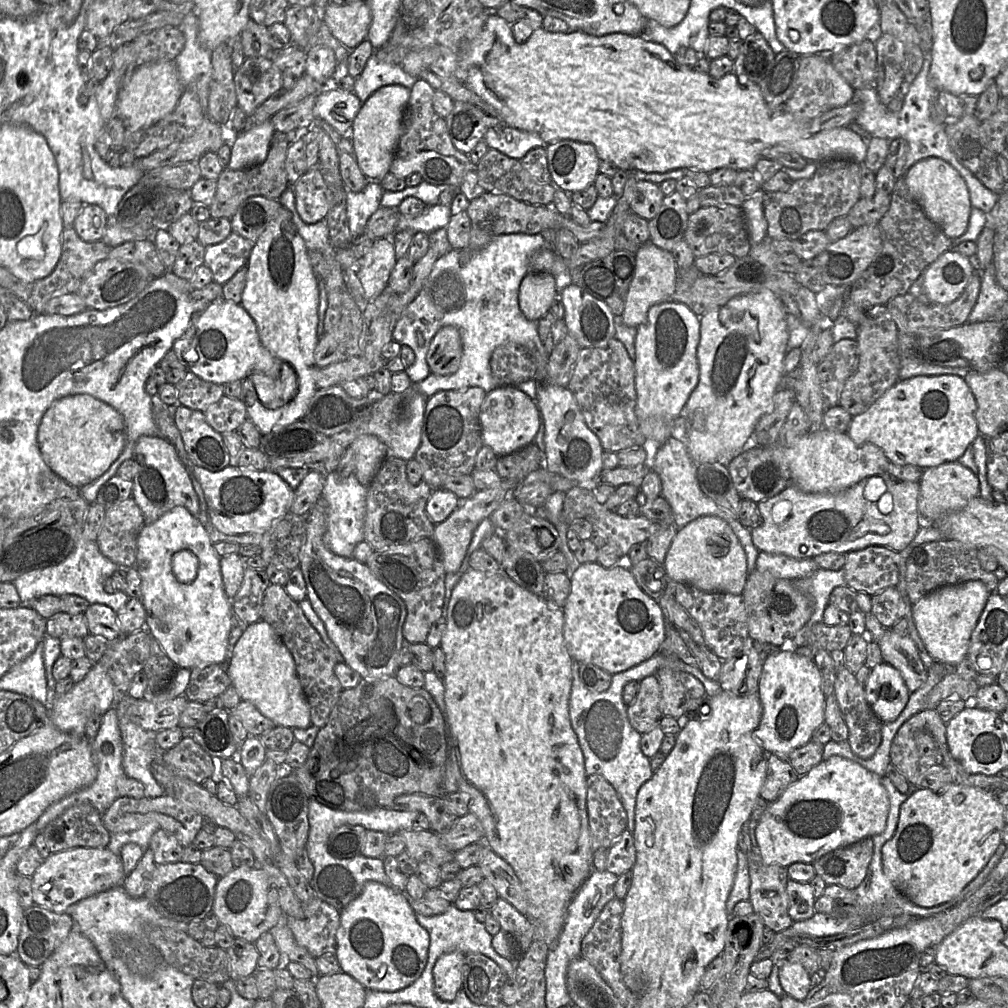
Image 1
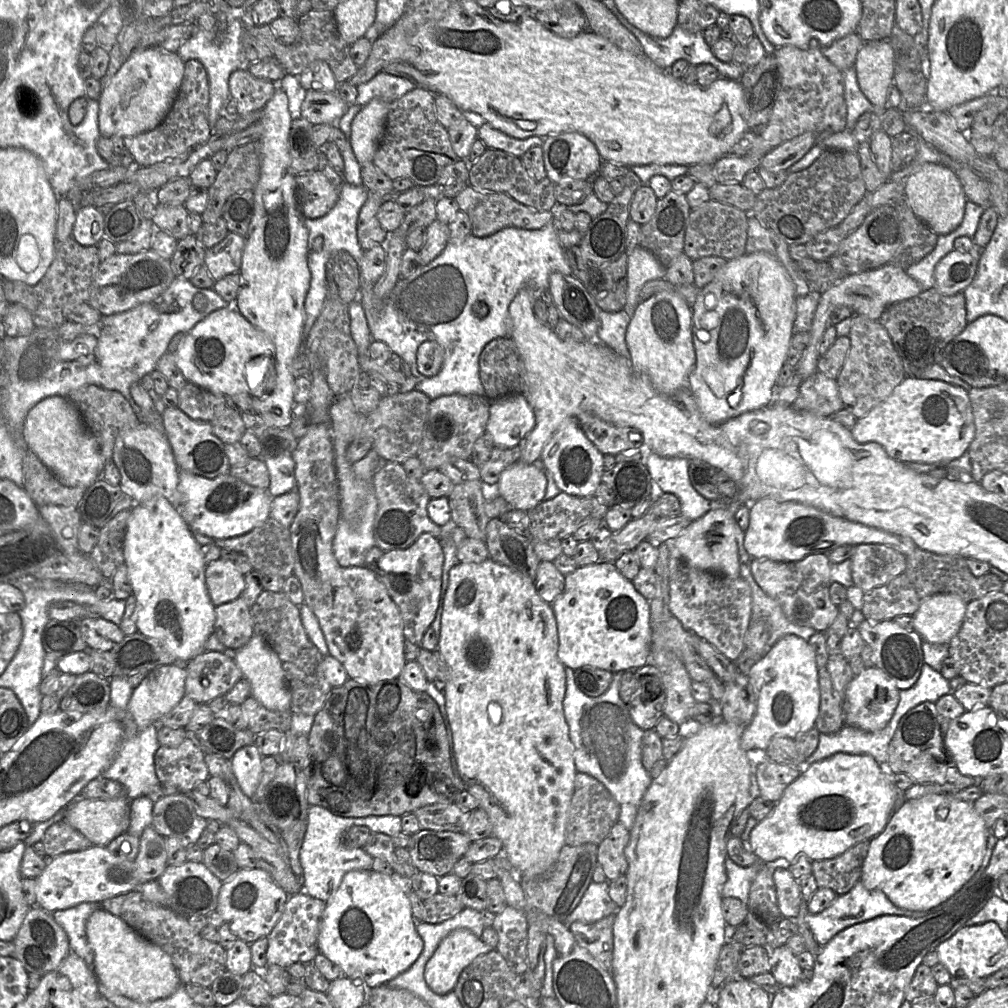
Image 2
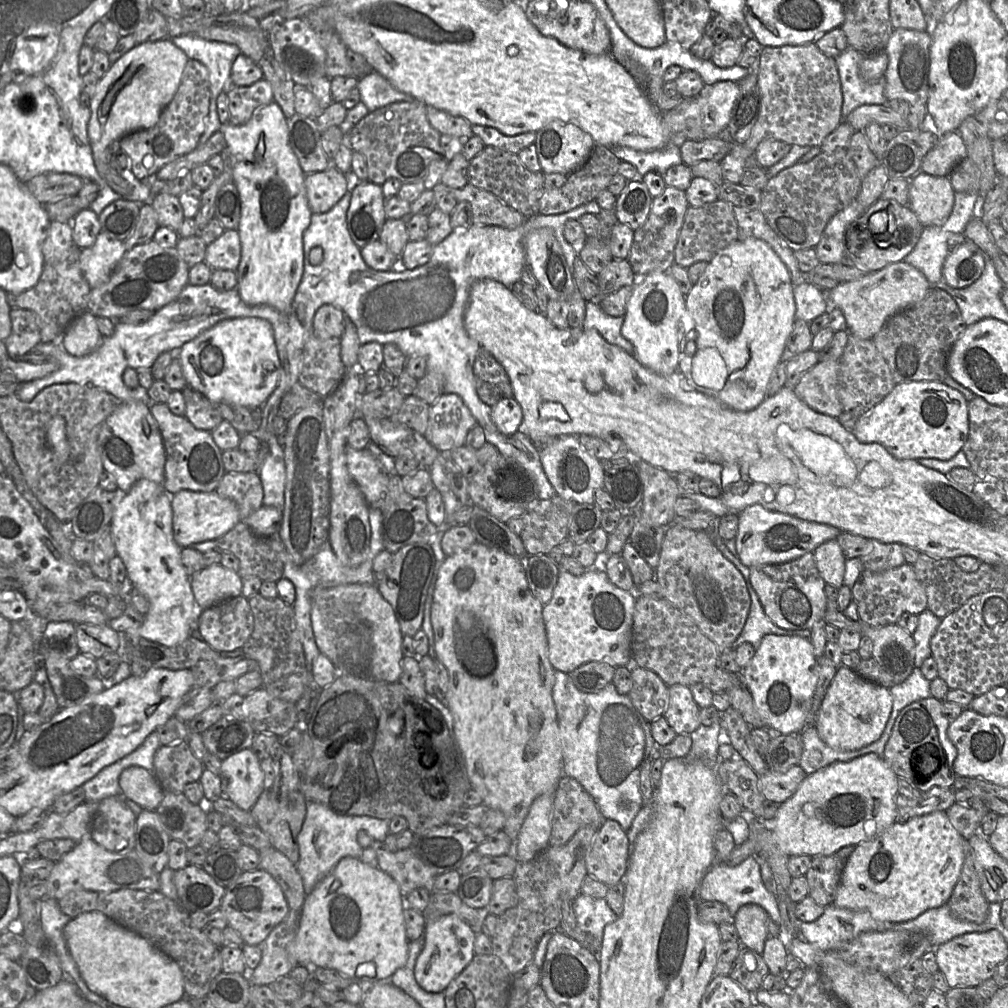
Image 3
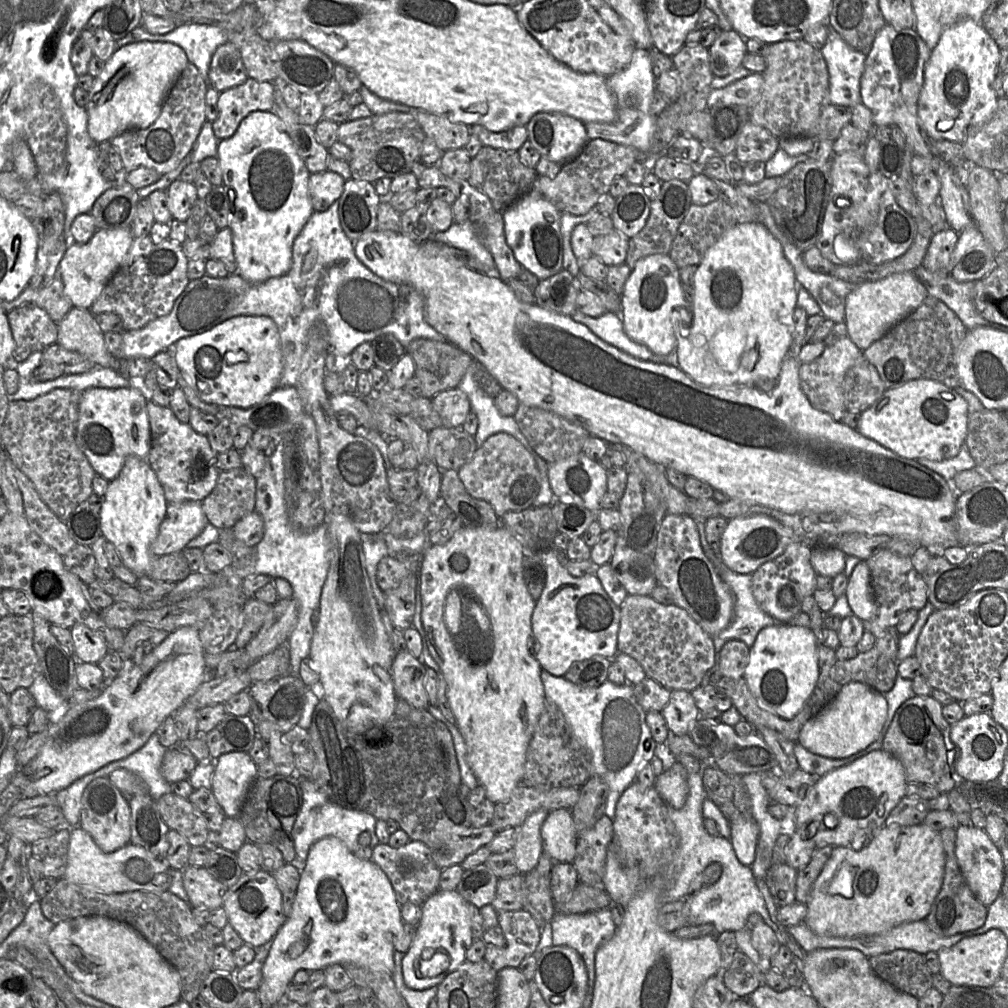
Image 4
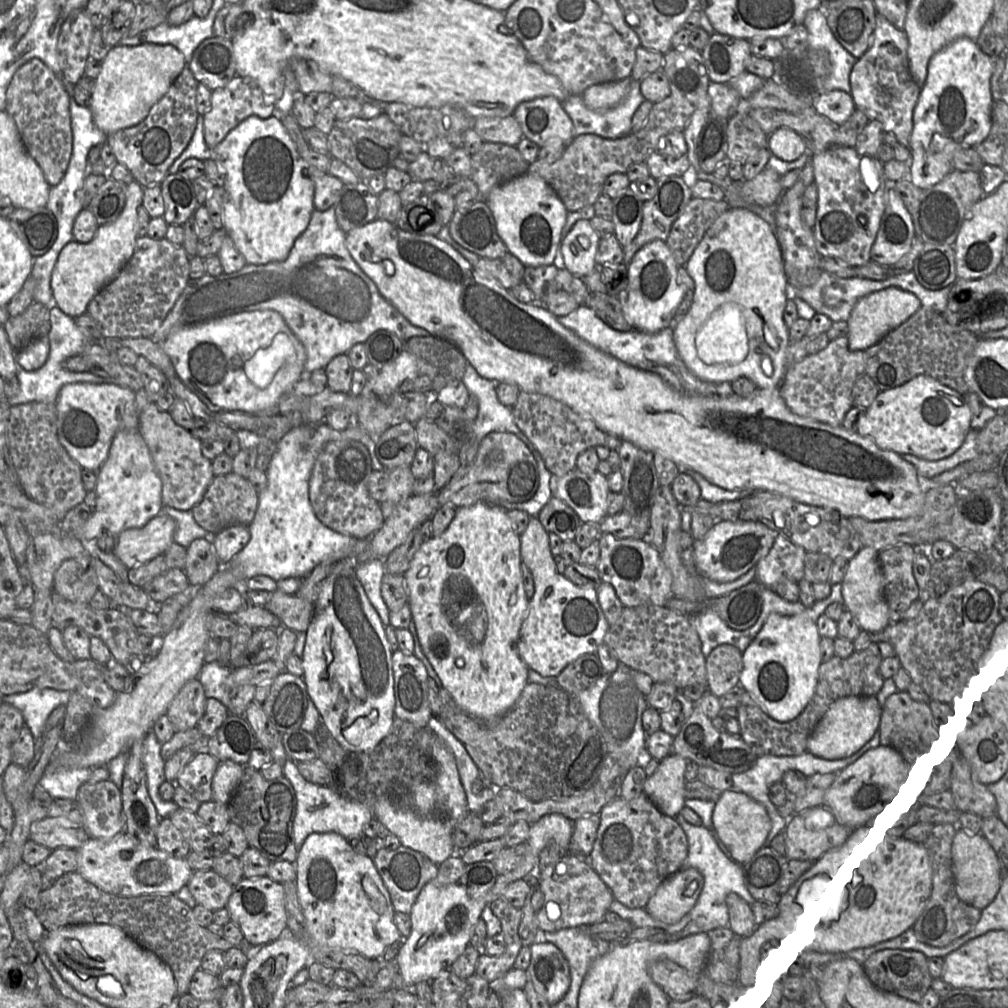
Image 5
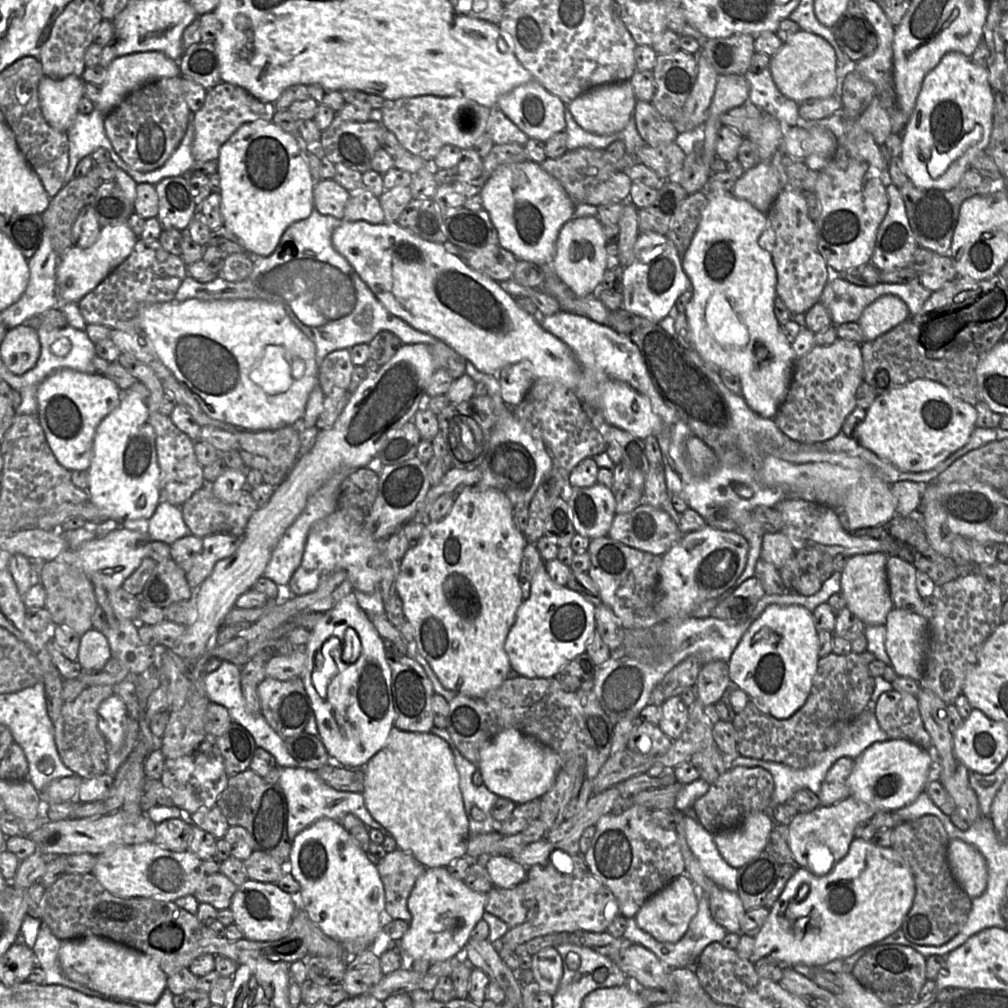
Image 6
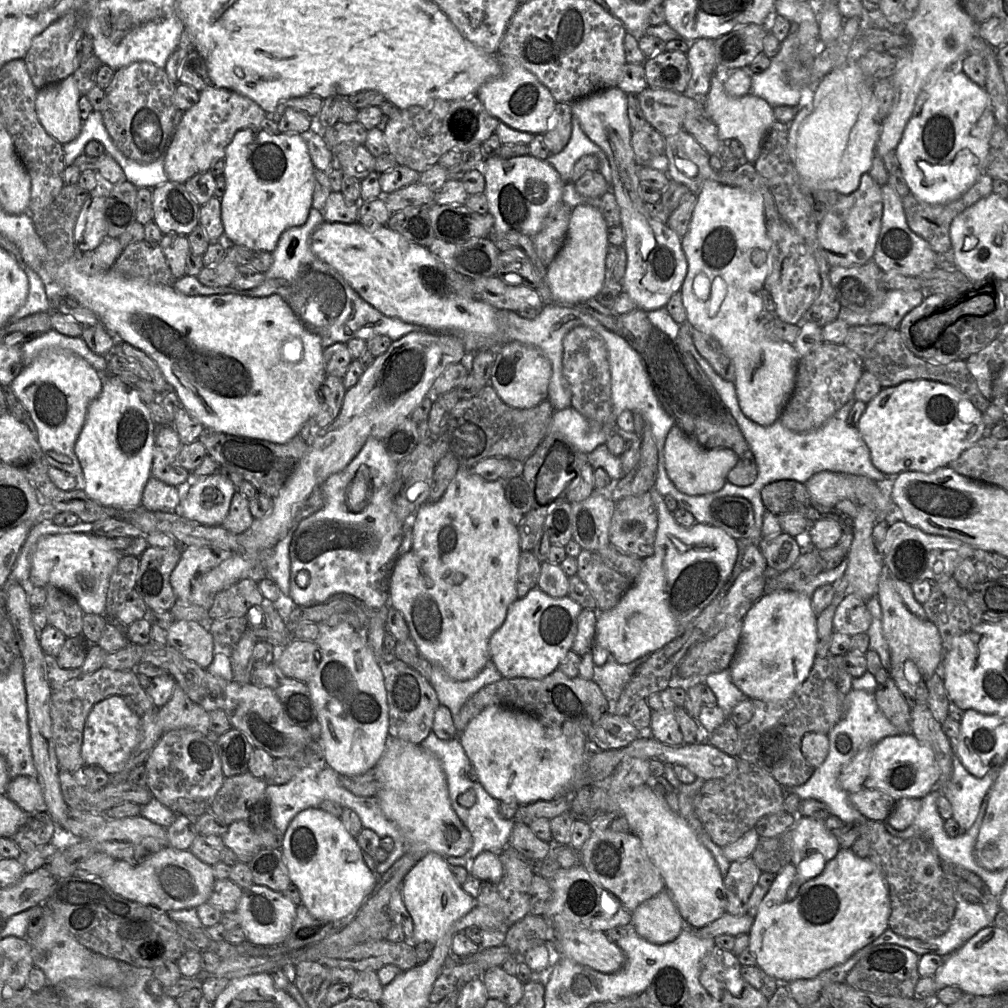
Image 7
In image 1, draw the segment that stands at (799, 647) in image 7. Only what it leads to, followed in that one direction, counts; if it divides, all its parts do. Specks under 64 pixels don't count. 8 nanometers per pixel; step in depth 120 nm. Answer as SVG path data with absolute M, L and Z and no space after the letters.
M784 650L770 655L762 667L759 696L762 716L755 738L767 754L786 759L794 749L812 741L814 731L825 722L823 678L809 656Z

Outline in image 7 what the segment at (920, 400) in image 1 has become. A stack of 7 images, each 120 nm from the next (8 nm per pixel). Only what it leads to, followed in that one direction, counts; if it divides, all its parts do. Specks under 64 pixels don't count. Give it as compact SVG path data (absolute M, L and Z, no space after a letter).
M917 379L883 388L867 404L857 429L869 448L873 465L882 473L894 475L907 471L930 473L947 467L984 436L985 415L960 391L938 381Z

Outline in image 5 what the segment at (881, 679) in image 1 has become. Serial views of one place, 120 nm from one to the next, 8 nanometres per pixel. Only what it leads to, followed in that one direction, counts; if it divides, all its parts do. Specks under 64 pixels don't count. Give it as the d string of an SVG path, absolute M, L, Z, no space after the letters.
M846 696L833 702L810 734L806 751L823 759L850 757L868 743L879 730L883 706L876 696Z

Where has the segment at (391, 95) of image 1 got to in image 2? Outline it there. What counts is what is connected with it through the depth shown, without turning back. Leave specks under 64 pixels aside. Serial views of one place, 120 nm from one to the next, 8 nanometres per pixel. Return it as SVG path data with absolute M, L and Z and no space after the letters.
M373 99L362 107L351 125L350 145L362 166L372 162L385 128L390 104Z

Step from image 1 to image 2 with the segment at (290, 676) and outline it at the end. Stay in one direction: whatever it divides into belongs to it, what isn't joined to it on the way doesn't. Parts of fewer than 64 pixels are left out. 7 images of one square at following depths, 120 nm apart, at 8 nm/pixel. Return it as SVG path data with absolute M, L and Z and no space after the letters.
M253 634L249 642L236 651L234 661L241 670L243 677L250 683L251 696L269 710L291 710L291 693L286 682L281 660L260 635Z

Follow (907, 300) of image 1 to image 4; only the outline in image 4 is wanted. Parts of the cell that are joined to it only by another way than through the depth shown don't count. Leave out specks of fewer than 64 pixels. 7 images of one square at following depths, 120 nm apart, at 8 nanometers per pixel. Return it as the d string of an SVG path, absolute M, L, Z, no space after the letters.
M928 295L922 304L863 351L877 370L885 388L895 388L916 380L938 381L949 388L961 387L957 354L968 333L958 316L939 299Z

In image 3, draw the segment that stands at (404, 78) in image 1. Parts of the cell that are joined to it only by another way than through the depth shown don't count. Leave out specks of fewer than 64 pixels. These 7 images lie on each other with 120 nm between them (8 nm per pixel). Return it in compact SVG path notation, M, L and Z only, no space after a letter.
M372 71L357 84L362 103L372 112L395 102L413 101L414 97L397 90L380 73Z

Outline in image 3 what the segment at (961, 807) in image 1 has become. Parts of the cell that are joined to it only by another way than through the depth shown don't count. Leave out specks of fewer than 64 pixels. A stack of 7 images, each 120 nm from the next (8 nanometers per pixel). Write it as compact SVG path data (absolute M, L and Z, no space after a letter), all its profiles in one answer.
M946 811L914 817L906 822L895 821L875 839L855 846L843 869L833 905L867 911L877 920L904 922L946 904L958 881L964 862L962 835L949 821Z

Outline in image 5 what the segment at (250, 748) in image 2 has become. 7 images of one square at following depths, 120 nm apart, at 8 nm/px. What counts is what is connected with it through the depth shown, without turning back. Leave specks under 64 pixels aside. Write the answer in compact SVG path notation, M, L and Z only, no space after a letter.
M231 760L220 762L212 779L213 801L228 805L243 777L244 767Z

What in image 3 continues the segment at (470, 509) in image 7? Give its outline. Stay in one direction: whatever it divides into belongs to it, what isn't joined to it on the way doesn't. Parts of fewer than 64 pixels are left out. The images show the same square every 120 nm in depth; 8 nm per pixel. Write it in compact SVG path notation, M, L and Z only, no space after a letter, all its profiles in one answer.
M478 542L460 553L446 556L444 562L436 570L434 584L430 619L436 657L444 664L449 673L447 707L453 718L454 748L456 752L461 751L463 755L471 787L481 795L485 806L503 812L506 818L503 830L515 842L533 801L542 794L556 791L561 778L564 776L563 746L552 699L556 670L548 659L548 644L542 617L544 605L534 597L529 589L522 560Z

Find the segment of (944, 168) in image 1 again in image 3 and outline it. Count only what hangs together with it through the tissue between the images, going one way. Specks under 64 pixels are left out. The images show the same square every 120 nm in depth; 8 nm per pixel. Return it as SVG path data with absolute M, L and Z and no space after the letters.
M919 171L909 182L908 206L923 227L942 226L947 222L952 212L955 193L948 176L932 176Z

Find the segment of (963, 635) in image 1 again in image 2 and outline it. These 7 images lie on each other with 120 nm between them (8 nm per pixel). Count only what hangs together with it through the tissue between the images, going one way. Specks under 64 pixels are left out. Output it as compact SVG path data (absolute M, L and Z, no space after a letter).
M935 594L921 599L913 615L914 630L923 641L948 645L962 626L968 603L956 594Z

